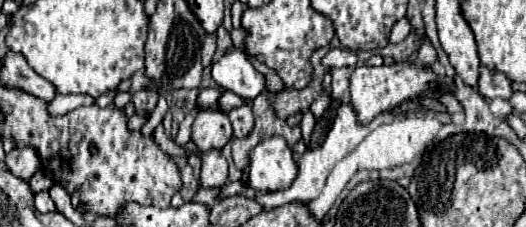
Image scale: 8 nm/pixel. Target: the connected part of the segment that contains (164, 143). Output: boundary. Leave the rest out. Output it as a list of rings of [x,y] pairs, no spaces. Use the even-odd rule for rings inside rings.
[[[162,123],[155,129],[153,135],[158,146],[170,156],[186,157],[188,153],[200,153],[200,151],[194,147],[192,141],[186,143],[184,147],[176,145],[174,140],[171,140],[171,138],[166,135]]]

